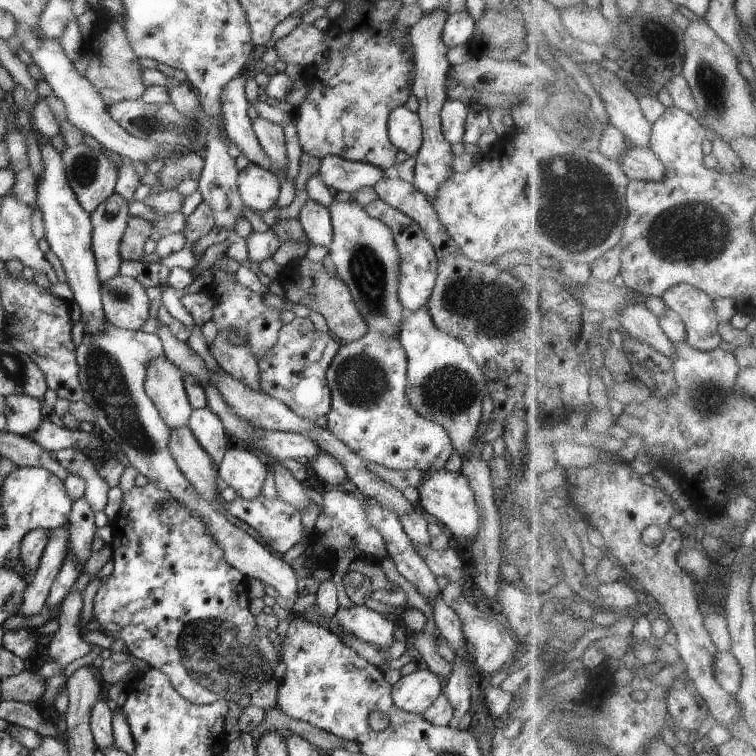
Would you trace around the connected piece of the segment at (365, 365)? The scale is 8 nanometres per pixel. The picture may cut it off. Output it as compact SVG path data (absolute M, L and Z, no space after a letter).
M372 331L354 342L342 344L326 371L331 392L331 409L326 415L326 429L358 456L384 468L439 471L444 469L444 464L455 448L448 433L439 424L426 420L409 403L406 394L407 366L407 354L397 338L389 339Z

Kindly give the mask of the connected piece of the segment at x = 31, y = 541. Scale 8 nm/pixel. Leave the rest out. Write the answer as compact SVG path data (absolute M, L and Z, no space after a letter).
M38 527L28 531L28 534L22 538L20 550L23 562L23 574L20 576L22 576L24 580L30 581L33 579L50 535L51 532L47 528Z

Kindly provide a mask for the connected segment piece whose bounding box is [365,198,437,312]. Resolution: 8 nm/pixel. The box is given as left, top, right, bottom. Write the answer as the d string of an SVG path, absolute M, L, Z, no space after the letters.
M378 198L365 206L366 212L371 217L381 220L393 232L394 242L401 260L401 272L398 283L398 298L407 312L427 304L431 297L437 279L437 256L435 248L425 237L422 228L407 214L392 208L382 199Z

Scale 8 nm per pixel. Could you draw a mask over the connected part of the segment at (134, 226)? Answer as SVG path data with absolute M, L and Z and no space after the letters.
M131 216L121 238L120 256L123 261L140 261L145 256L144 243L152 234L153 224L145 218Z

